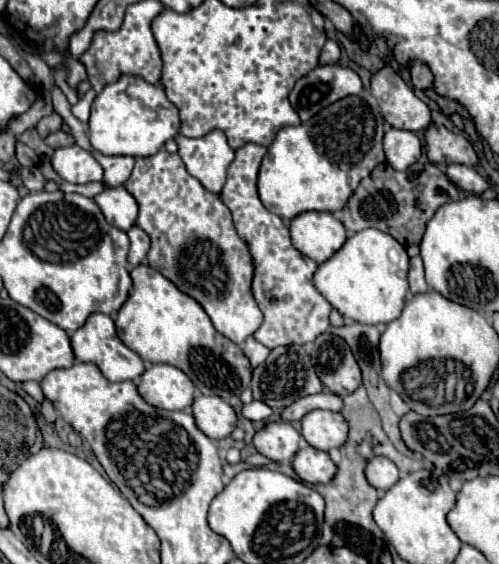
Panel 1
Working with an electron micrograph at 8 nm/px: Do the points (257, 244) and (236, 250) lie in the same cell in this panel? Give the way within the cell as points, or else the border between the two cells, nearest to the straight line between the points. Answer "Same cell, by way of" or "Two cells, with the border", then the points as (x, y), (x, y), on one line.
Two cells, with the border (230, 211), (235, 229), (241, 236), (241, 239), (247, 244), (247, 249), (249, 249), (253, 260), (251, 287)

